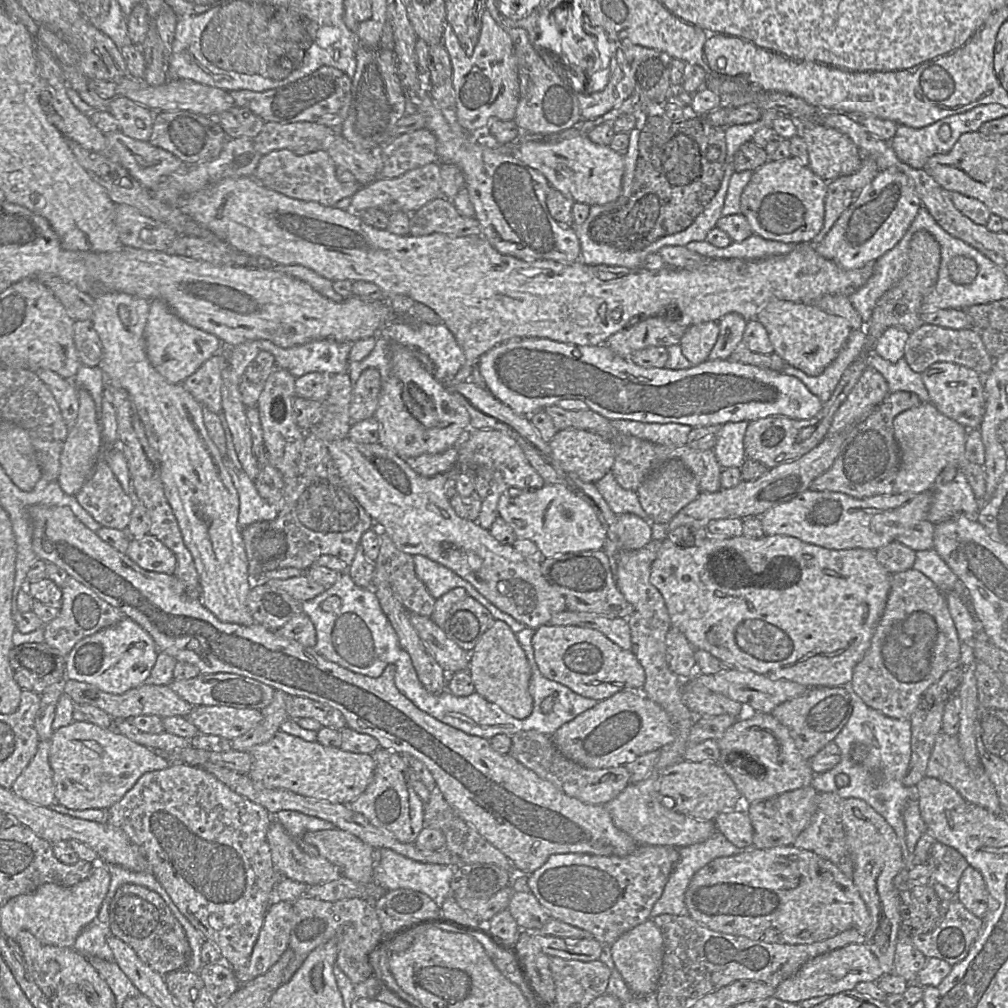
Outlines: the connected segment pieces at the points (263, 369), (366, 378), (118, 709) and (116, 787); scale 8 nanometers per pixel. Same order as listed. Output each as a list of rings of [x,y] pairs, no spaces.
[[[260,351],[249,364],[239,383],[241,400],[246,408],[257,406],[266,381],[275,368],[275,358],[267,351]]]
[[[375,368],[364,370],[352,388],[349,408],[351,426],[374,416],[381,389],[380,372]]]
[[[66,679],[64,692],[70,696],[76,705],[88,704],[105,711],[114,720],[133,719],[142,715],[156,715],[160,718],[171,716],[187,717],[194,706],[183,700],[167,685],[159,686],[144,683],[136,688],[130,689],[123,694],[110,694],[101,691],[97,687],[72,679]]]
[[[73,721],[52,733],[49,764],[53,771],[55,803],[73,810],[107,810],[144,774],[171,765],[161,754],[133,742],[114,728],[102,728],[88,721]]]

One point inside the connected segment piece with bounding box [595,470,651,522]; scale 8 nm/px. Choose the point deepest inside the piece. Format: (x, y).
(621, 501)

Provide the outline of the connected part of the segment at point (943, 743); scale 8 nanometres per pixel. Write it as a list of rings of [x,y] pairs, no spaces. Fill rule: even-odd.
[[[939,733],[928,762],[926,777],[935,778],[947,783],[968,802],[983,807],[997,816],[1002,816],[998,795],[984,771],[981,761],[978,768],[970,768],[966,764],[957,736]]]

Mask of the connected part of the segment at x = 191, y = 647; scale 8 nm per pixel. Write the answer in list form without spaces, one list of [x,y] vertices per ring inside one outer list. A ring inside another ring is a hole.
[[[36,504],[29,507],[28,513],[33,526],[32,547],[37,557],[64,569],[69,576],[131,618],[150,634],[160,653],[172,656],[177,662],[196,666],[201,674],[237,674],[290,696],[308,698],[339,710],[347,727],[376,738],[380,748],[420,760],[433,775],[436,786],[455,813],[499,849],[515,869],[531,874],[554,854],[585,853],[624,857],[638,848],[628,834],[614,825],[604,805],[586,804],[567,796],[509,754],[496,752],[490,740],[466,734],[416,707],[395,686],[395,665],[387,665],[380,677],[371,678],[343,668],[319,655],[313,647],[305,647],[284,638],[261,624],[243,626],[222,622],[203,605],[197,590],[187,589],[174,575],[142,569],[87,528],[70,507]]]

